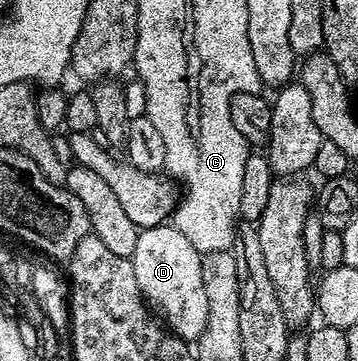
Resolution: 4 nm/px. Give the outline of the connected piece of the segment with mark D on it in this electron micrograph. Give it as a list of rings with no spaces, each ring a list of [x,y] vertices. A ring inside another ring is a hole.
[[[173,225],[144,227],[138,232],[138,236],[136,237],[136,253],[129,261],[132,266],[134,266],[134,272],[136,273],[136,285],[140,285],[142,298],[146,300],[147,304],[149,304],[155,312],[157,312],[160,316],[161,322],[165,324],[165,326],[169,328],[173,334],[177,335],[179,339],[197,341],[197,339],[199,339],[199,337],[204,333],[204,325],[208,325],[208,297],[204,294],[204,277],[200,274],[200,269],[202,268],[202,255],[198,250],[196,250],[196,248],[194,248],[192,241],[188,241],[188,237],[184,237],[184,233],[180,233],[180,229],[176,229]]]

